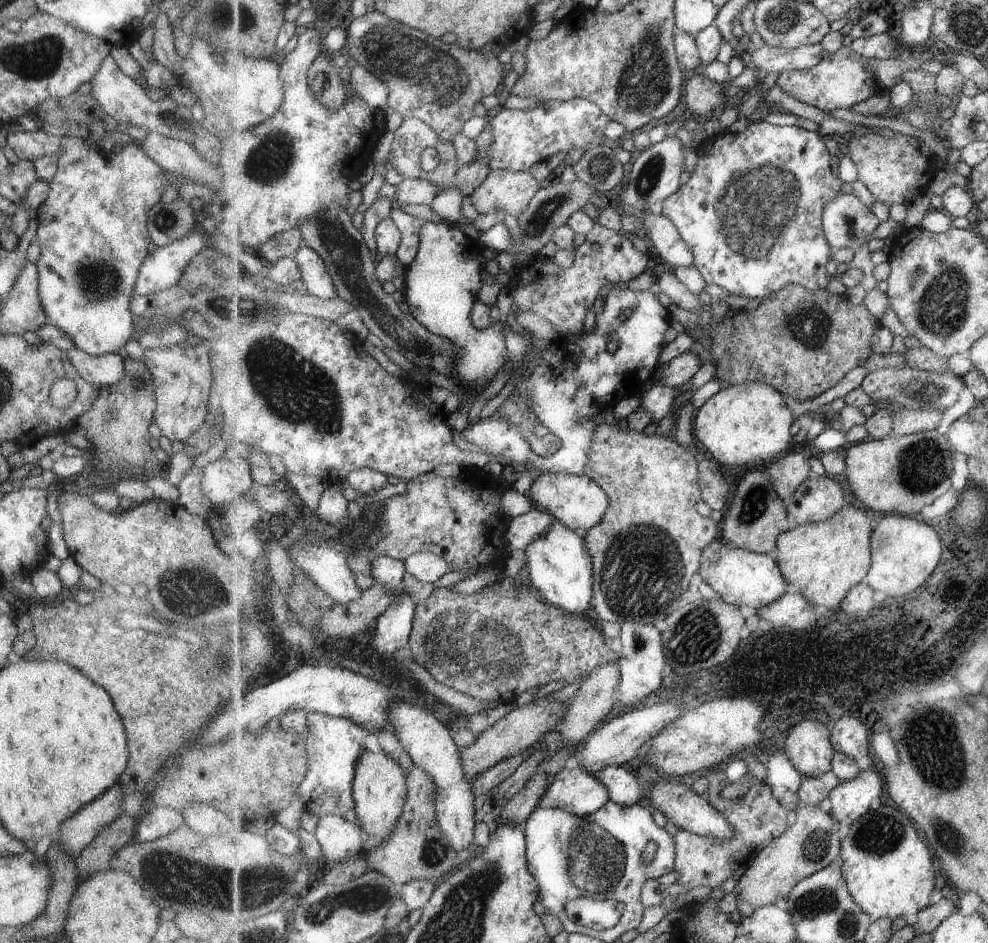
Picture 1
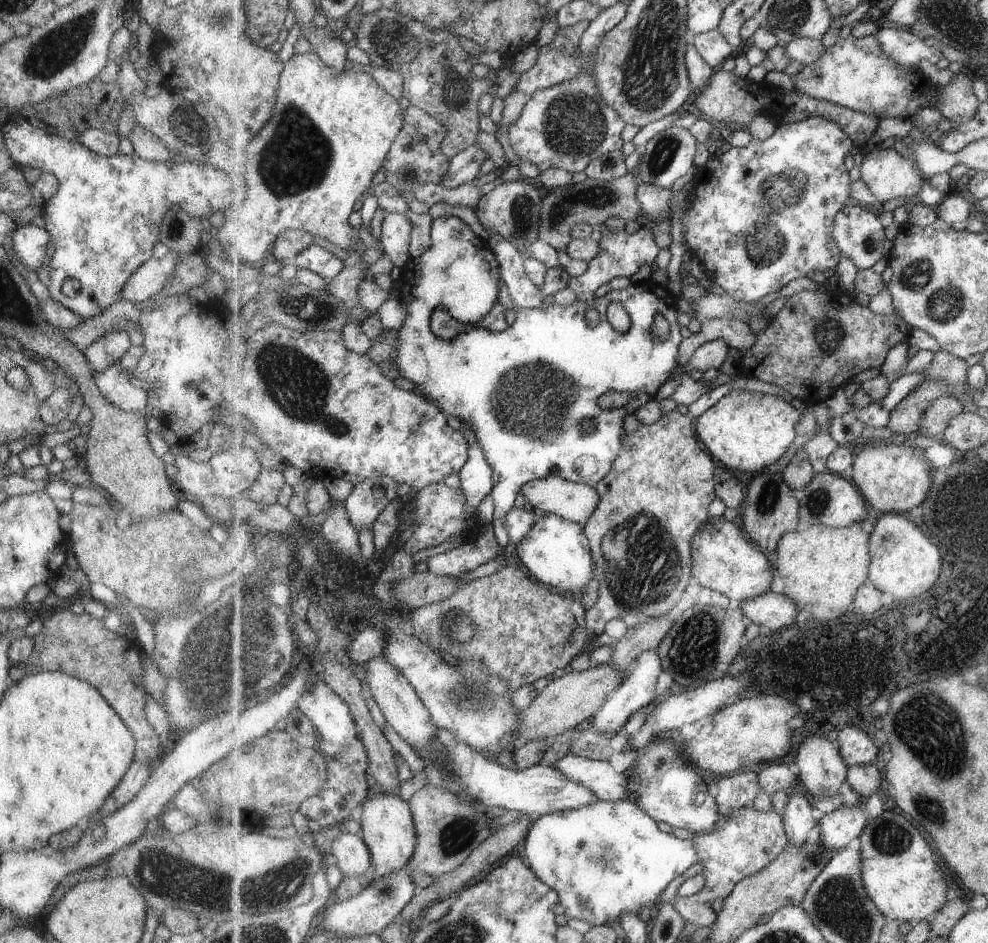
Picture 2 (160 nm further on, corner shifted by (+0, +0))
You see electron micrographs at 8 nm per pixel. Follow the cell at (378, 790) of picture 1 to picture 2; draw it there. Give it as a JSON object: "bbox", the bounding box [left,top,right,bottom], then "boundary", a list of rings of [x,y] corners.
{"bbox":[360,795,418,880],"boundary":[[[392,795],[368,798],[360,822],[362,837],[369,847],[377,880],[407,868],[418,847],[416,821],[409,802]]]}

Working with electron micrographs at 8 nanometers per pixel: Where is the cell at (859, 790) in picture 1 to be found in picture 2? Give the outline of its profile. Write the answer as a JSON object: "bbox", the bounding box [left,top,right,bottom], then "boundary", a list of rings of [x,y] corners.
{"bbox":[816,800,868,851],"boundary":[[[867,800],[855,807],[839,809],[826,815],[819,821],[816,835],[818,840],[832,851],[845,849],[845,846],[860,838],[865,828],[868,827]]]}

